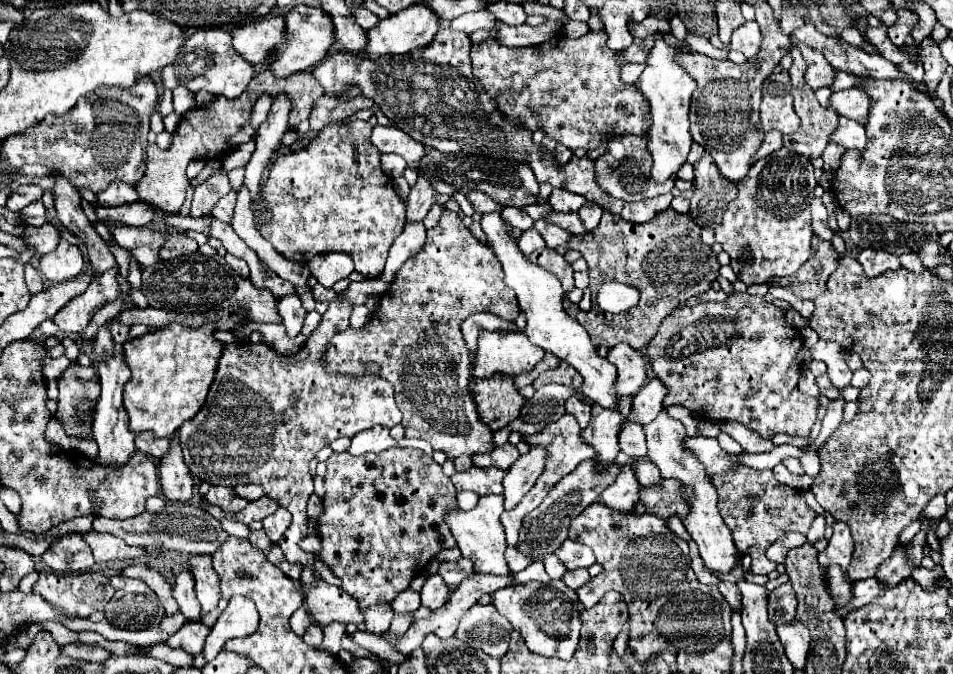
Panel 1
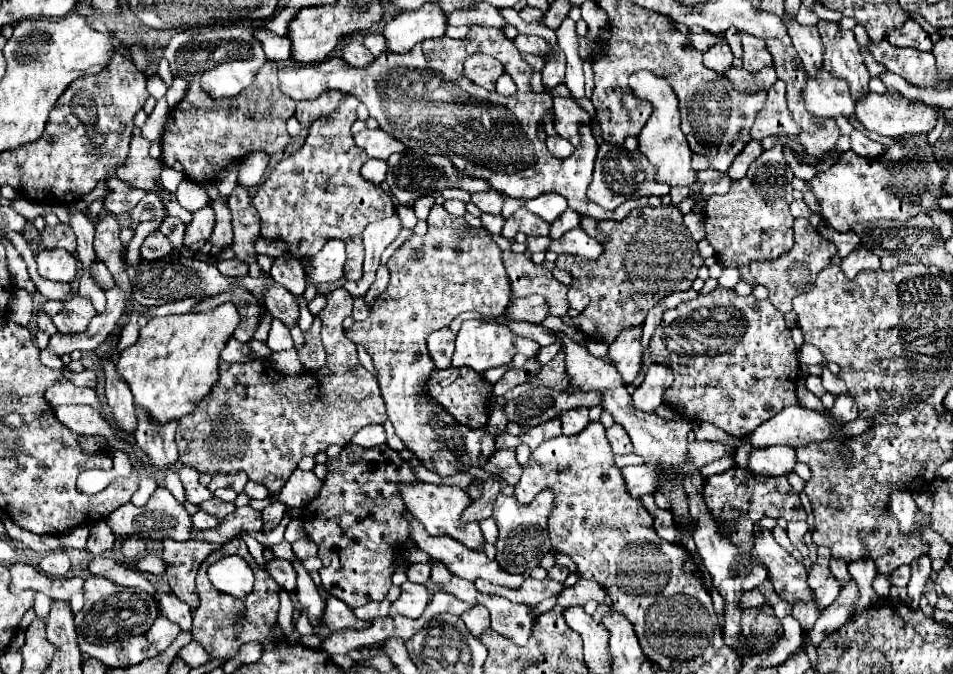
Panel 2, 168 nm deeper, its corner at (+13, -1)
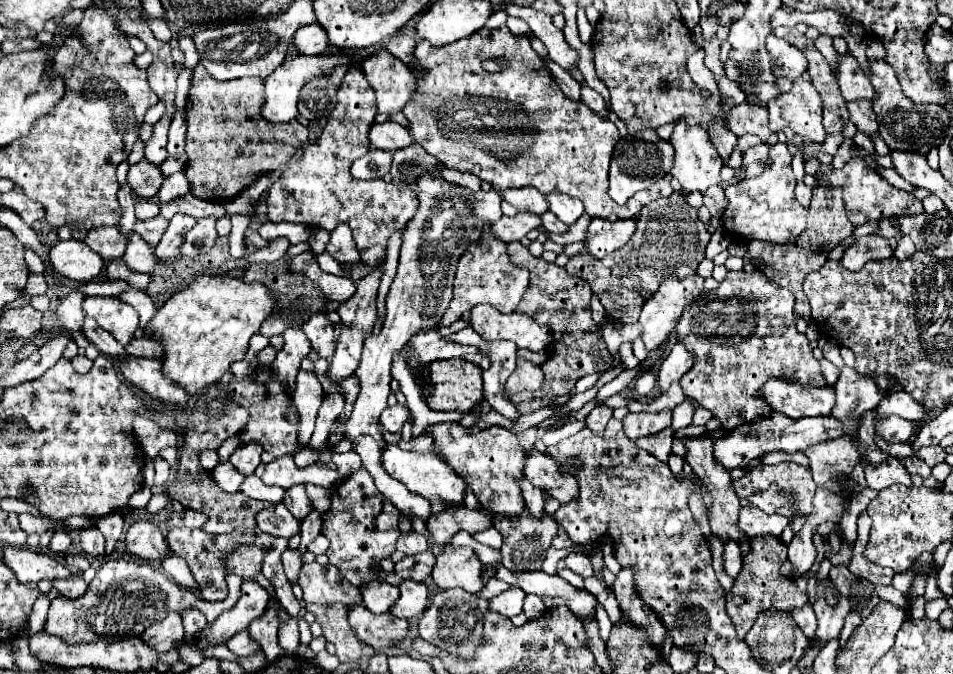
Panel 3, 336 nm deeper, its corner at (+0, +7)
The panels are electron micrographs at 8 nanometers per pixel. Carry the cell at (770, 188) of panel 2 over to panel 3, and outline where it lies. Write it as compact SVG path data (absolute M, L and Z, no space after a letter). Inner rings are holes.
M774 144L766 160L766 168L756 178L744 178L738 184L728 184L724 188L728 198L728 208L722 214L722 226L730 236L744 240L762 240L770 244L786 244L798 238L806 230L808 210L794 198L794 174L792 174L792 154L786 144Z

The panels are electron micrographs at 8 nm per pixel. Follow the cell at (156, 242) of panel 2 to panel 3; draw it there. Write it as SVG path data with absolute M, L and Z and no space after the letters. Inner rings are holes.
M156 216L152 220L146 220L146 222L136 222L136 232L150 244L150 246L158 246L160 244L160 238L162 234L166 232L168 228L168 220L164 220L162 216Z

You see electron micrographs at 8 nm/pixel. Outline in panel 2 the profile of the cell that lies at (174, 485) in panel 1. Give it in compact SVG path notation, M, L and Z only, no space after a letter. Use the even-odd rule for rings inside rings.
M137 410L135 440L157 470L167 470L177 462L175 430L177 422L169 422L169 426L153 426L153 422L149 422L149 414Z

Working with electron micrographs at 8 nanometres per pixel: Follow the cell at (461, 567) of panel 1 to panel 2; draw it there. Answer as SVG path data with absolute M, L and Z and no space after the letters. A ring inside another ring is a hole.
M409 564L405 572L407 572L407 580L415 584L425 584L431 576L431 566L429 564Z

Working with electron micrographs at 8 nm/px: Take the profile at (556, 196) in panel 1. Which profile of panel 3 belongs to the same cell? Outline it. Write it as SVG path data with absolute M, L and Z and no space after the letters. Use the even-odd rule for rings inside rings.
M562 192L546 194L546 202L548 202L548 210L554 212L564 224L574 224L584 212L584 206L582 202L578 202L578 198L570 198L568 194Z

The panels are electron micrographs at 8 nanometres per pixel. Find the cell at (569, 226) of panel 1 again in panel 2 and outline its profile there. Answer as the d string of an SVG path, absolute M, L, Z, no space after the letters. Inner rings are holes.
M521 206L503 226L501 236L507 240L513 240L517 232L523 232L525 236L547 236L549 234L549 222L543 218L537 218L531 214L525 206Z

